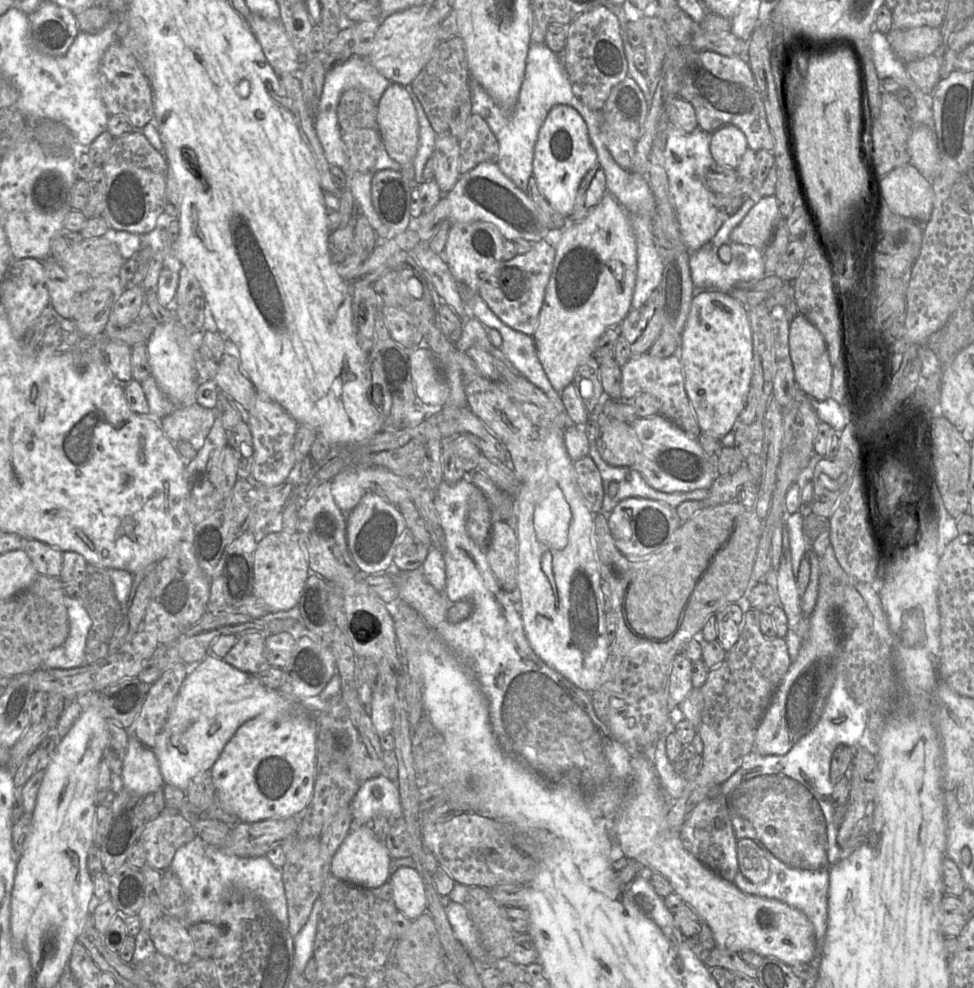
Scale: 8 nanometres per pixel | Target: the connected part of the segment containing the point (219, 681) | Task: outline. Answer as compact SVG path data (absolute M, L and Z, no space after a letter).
M207 654L202 663L195 670L189 672L183 681L170 714L157 735L152 749L158 760L164 783L185 792L195 776L210 772L224 746L244 722L255 717L291 718L300 709L304 709L300 701L282 694L279 690L266 688L255 675L242 672L227 664L224 659Z

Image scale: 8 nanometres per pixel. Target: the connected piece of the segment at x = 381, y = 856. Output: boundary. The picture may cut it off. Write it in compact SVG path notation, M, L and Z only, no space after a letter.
M367 824L350 830L331 860L330 874L354 886L378 888L388 879L391 860L385 842L378 840Z

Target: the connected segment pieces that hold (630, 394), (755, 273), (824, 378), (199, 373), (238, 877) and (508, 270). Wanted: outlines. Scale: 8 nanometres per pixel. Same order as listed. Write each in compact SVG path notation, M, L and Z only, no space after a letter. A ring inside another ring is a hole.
M648 352L639 356L631 356L629 361L621 367L621 374L622 393L620 400L633 402L638 394L651 394L659 401L661 415L690 436L698 439L702 431L685 390L685 379L678 352L667 358L657 358Z
M756 193L755 197L747 199L735 214L728 216L715 236L709 242L704 244L699 250L691 252L689 267L696 291L717 289L719 291L729 292L738 282L759 280L765 277L766 271L762 249L759 249L756 246L737 243L731 240L730 237L733 229L742 222L747 213L761 198L762 197L758 196ZM722 245L728 245L730 247L731 259L728 263L723 262L718 255L719 248ZM739 256L744 256L745 260L743 263L739 263Z
M803 314L790 322L789 347L795 380L801 390L818 401L828 399L833 379L833 367L830 363L827 345L819 330Z
M178 321L157 323L146 343L151 376L176 407L188 407L197 403L198 386L203 379L208 378L198 350L201 339L202 333L189 334Z
M198 835L175 852L170 870L177 876L187 897L187 923L213 922L239 893L251 893L259 898L277 919L288 928L287 900L284 892L281 869L275 867L265 856L238 857L224 853L220 848L205 843Z
M545 239L533 243L532 248L526 254L516 255L512 260L502 261L496 268L491 268L486 276L482 277L478 293L503 323L516 331L533 336L552 273L555 255L556 248L547 243Z

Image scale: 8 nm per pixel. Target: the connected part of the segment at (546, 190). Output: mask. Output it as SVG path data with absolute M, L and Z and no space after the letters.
M565 104L555 105L547 114L536 140L533 176L550 205L565 217L571 217L578 188L584 176L598 162L585 120Z

